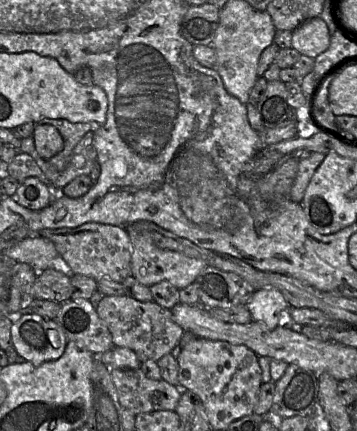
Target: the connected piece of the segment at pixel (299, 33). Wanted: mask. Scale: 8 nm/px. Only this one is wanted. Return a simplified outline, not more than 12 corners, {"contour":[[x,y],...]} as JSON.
{"contour":[[320,17],[292,31],[292,48],[315,59],[330,44]]}

